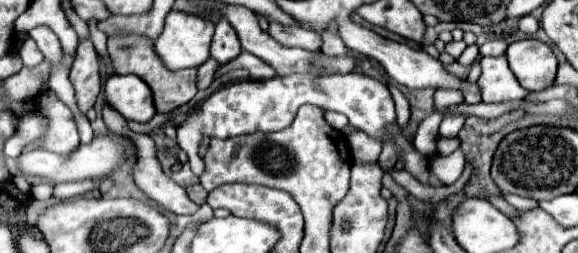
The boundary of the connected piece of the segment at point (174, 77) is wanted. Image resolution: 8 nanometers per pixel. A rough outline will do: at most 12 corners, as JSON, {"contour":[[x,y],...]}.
{"contour":[[140,36],[108,38],[116,74],[150,86],[170,114],[198,92],[196,70],[166,70]]}

